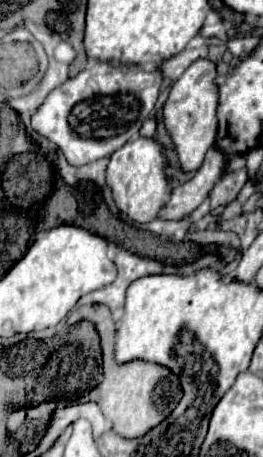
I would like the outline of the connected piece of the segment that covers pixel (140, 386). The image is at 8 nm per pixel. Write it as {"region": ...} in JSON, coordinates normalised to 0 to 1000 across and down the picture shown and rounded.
{"region":[[[346,663],[316,667],[293,681],[262,689],[270,707],[293,707],[308,698],[346,698],[384,733],[384,764],[392,764],[392,834],[376,847],[346,851],[346,873],[376,882],[392,908],[430,926],[430,939],[468,956],[513,956],[544,952],[544,943],[567,943],[574,934],[605,930],[688,877],[696,856],[681,842],[681,829],[643,829],[650,812],[620,799],[506,786],[490,794],[452,799],[430,781],[437,768],[437,707],[422,702],[422,681],[399,667]]]}

